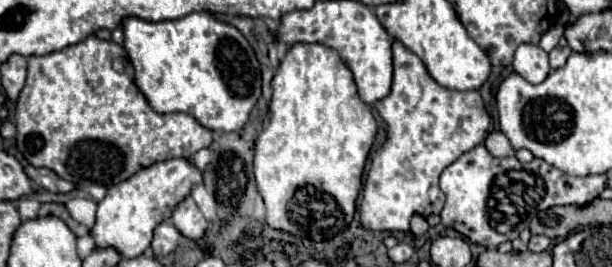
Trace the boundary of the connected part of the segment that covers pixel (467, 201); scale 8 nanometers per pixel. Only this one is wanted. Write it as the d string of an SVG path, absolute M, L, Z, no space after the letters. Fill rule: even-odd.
M477 145L471 151L463 153L455 163L451 163L441 173L441 179L439 179L439 187L447 197L445 207L441 211L441 223L445 227L453 227L461 235L465 235L471 243L477 243L489 249L507 241L507 237L499 237L499 229L495 229L495 225L487 221L487 197L491 193L491 181L499 173L507 173L511 169L523 169L517 157L505 157L505 159L493 157L485 149L485 145Z

